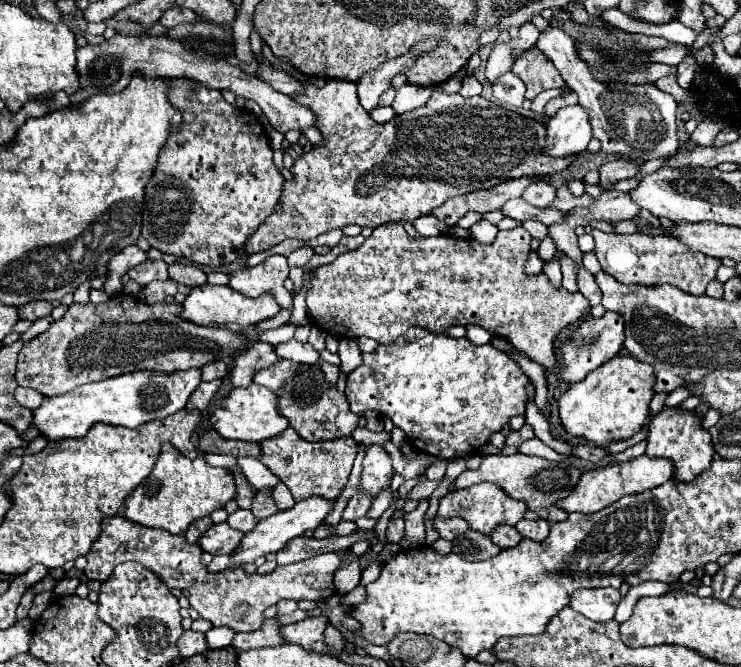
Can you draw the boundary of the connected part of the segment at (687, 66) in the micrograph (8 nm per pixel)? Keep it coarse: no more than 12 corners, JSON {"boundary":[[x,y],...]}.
{"boundary":[[692,56],[677,66],[677,82],[691,88],[698,63]]}

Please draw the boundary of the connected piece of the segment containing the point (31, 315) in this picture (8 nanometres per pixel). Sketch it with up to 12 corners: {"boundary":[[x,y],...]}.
{"boundary":[[31,301],[19,309],[21,319],[49,315],[59,301]]}

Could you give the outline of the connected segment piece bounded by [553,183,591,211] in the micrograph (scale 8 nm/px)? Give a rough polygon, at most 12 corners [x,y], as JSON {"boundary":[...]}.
{"boundary":[[567,183],[557,189],[555,209],[571,211],[583,207],[591,201],[585,193],[581,199],[575,199]]}

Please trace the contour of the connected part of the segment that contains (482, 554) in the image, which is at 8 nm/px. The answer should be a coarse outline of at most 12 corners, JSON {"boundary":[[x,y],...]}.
{"boundary":[[469,529],[453,541],[453,551],[467,561],[497,555],[489,535]]}

